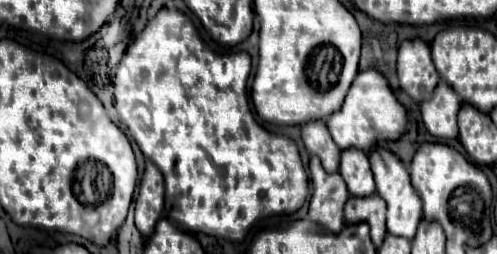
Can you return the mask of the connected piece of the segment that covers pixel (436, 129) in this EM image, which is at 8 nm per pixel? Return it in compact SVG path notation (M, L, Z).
M439 82L433 96L421 102L421 116L425 128L435 138L457 138L457 112L461 100L447 82Z

